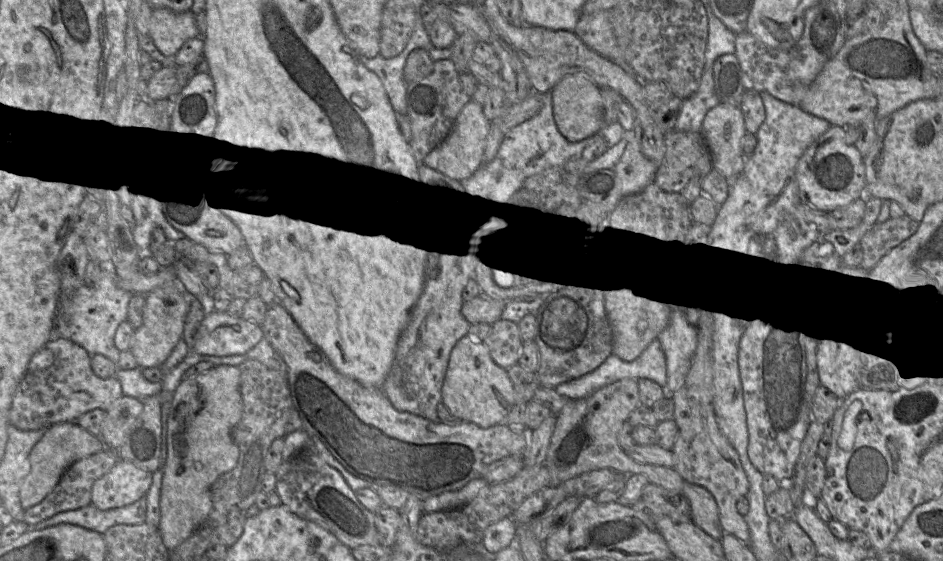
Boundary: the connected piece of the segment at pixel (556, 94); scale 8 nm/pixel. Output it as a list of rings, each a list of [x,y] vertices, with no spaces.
[[[572,74],[560,80],[550,91],[553,114],[559,132],[575,143],[599,133],[605,124],[605,109],[599,88],[584,74]]]

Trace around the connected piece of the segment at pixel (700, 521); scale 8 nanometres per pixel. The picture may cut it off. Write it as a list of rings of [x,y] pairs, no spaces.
[[[684,481],[683,495],[690,504],[692,522],[711,537],[721,539],[724,532],[713,495],[707,489],[686,481]]]

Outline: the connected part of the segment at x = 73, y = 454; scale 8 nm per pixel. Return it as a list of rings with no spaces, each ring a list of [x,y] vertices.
[[[76,421],[65,422],[48,428],[30,453],[30,472],[20,490],[24,510],[39,504],[59,483],[65,471],[74,462],[104,450],[103,441],[82,428]]]

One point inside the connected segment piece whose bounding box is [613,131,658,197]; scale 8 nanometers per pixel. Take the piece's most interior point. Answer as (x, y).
(634, 172)

